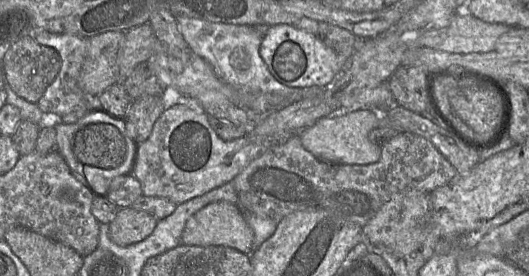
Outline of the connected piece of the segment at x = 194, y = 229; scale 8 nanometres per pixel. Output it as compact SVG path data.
M218 201L206 205L188 219L181 236L181 243L191 246L227 246L251 254L253 239L253 230L246 222L239 204Z

